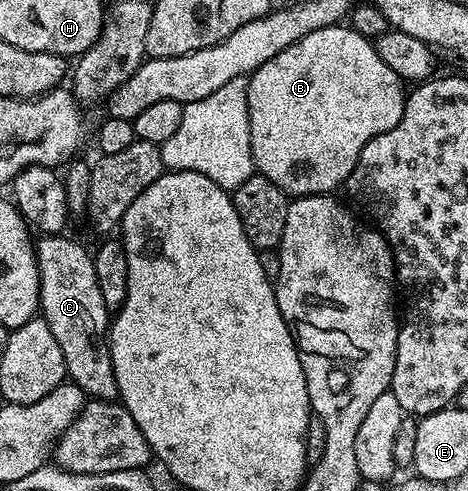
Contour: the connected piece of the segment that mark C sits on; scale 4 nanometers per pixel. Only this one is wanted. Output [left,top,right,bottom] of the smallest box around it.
[36,233,117,400]

